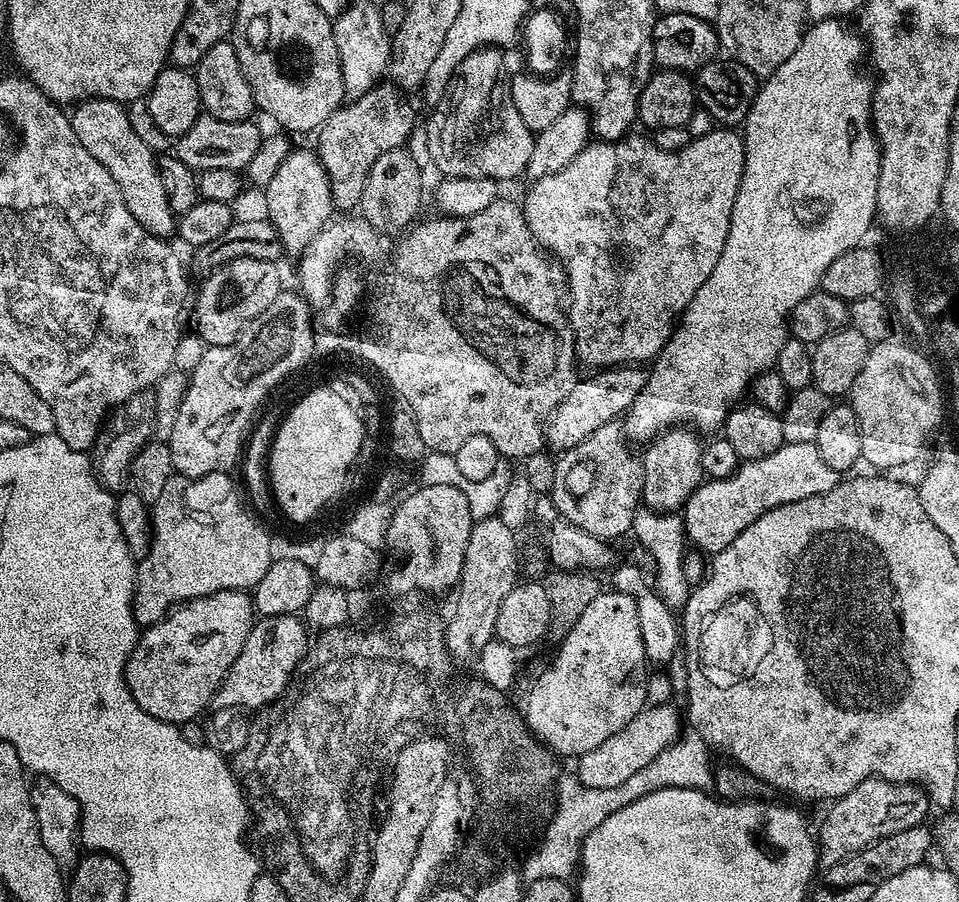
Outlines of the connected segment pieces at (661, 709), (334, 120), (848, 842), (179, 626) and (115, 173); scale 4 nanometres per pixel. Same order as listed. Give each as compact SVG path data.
M671 703L645 707L629 724L622 726L618 734L606 738L602 746L594 746L594 750L579 756L575 761L576 772L580 775L579 783L585 788L619 786L626 778L633 777L638 770L653 762L662 750L675 743L681 735L682 730L679 728L682 718L681 715L679 718L672 707Z
M379 83L360 99L341 105L317 129L314 150L327 172L333 205L339 211L353 211L359 205L366 174L377 158L387 150L401 148L408 142L416 114L413 106L399 94L402 95L393 83Z
M867 780L850 794L831 801L828 813L818 828L818 860L825 869L858 854L864 847L889 838L907 828L923 825L924 815L928 812L930 796L923 787L914 784L895 784L892 780Z
M231 588L187 600L186 603L173 608L157 624L147 625L124 667L124 681L132 691L134 702L138 702L138 706L154 718L164 720L167 724L184 726L187 720L194 719L207 704L213 703L216 691L228 676L230 666L234 666L234 658L242 654L242 646L246 646L246 638L253 623L253 597L247 591Z
M85 100L71 109L70 119L74 134L78 134L78 142L82 142L82 146L106 166L110 178L114 178L130 214L138 218L149 236L171 237L177 231L177 213L170 206L160 166L150 146L146 146L146 142L134 134L134 126L130 126L127 107L119 100Z

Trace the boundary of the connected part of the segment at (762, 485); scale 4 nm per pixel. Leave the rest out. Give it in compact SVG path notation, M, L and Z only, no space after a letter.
M785 442L777 452L768 457L741 463L736 472L726 478L701 483L696 493L684 503L682 509L685 537L691 543L693 540L702 551L708 552L707 554L715 554L726 546L730 546L730 542L734 542L734 538L738 538L738 534L742 534L742 530L746 530L758 518L762 518L762 514L766 514L778 506L786 506L790 502L802 502L802 498L814 498L814 494L826 494L826 490L834 490L834 486L840 483L841 479L841 473L826 466L822 454L818 454L815 443L790 444Z

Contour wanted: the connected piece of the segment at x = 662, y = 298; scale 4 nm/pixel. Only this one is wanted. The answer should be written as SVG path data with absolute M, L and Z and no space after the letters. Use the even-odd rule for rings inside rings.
M716 126L712 129L712 132L707 133L704 136L697 136L692 139L682 150L658 150L658 146L653 144L651 139L645 138L644 140L640 136L632 136L633 134L625 134L618 140L604 140L597 139L595 142L589 142L584 145L580 153L570 161L566 166L562 166L562 170L558 170L554 174L546 174L545 176L537 176L531 181L532 185L528 188L528 193L524 196L524 202L522 200L522 211L524 213L524 220L528 224L528 228L532 232L532 237L536 239L537 245L545 253L551 254L558 261L566 281L566 320L570 325L572 334L574 337L574 356L577 361L580 360L584 364L589 364L589 369L592 370L607 370L615 368L617 366L640 366L647 362L655 361L656 357L660 355L664 350L665 344L668 343L669 338L680 319L683 316L684 311L692 303L694 294L698 294L698 290L702 290L702 284L706 282L706 278L710 278L710 273L713 272L714 266L718 266L718 258L722 258L722 250L726 246L726 238L728 237L728 231L730 230L730 222L732 221L732 211L734 210L734 198L738 194L738 186L742 182L744 177L744 142L739 131L733 130L728 126Z

